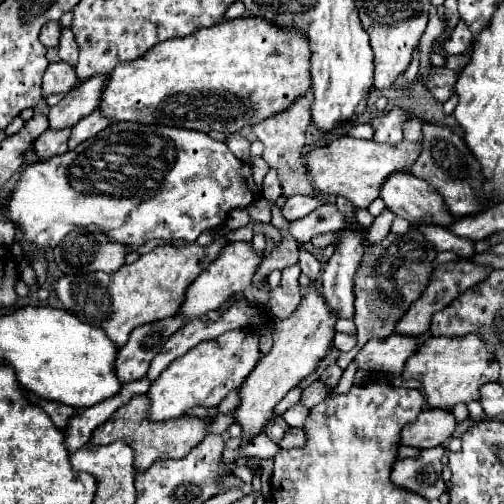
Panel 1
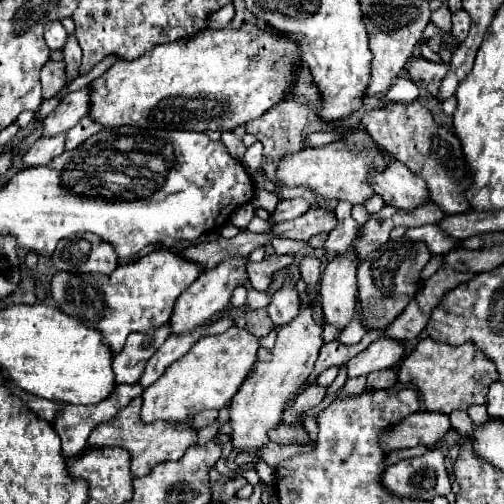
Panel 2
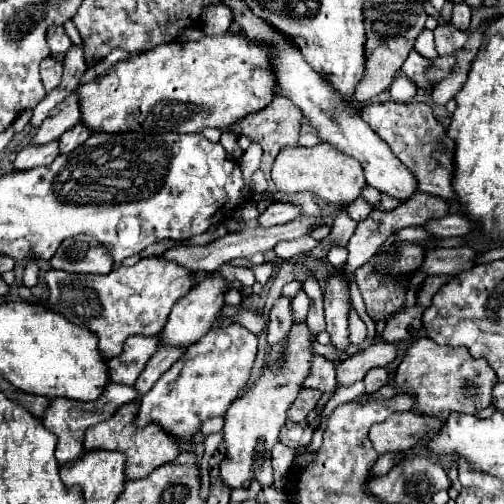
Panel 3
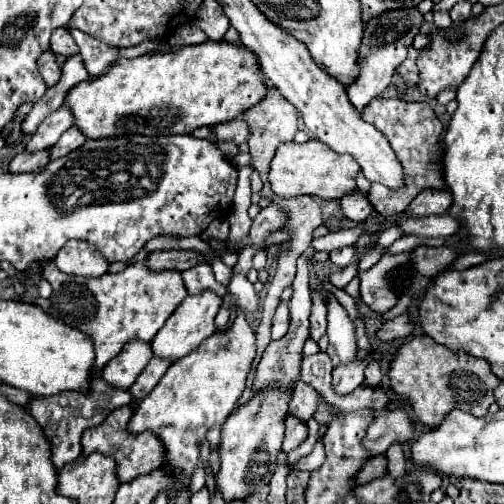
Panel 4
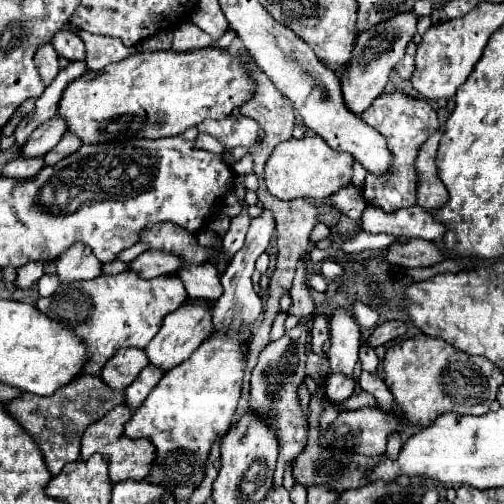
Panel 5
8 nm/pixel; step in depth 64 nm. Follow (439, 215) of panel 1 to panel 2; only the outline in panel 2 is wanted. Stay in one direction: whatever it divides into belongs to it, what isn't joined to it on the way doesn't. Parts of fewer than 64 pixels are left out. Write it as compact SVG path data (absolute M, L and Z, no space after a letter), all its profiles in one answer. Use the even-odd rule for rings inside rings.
M390 158L384 170L370 170L368 184L384 202L404 210L412 210L420 200L430 198L424 180L396 158Z

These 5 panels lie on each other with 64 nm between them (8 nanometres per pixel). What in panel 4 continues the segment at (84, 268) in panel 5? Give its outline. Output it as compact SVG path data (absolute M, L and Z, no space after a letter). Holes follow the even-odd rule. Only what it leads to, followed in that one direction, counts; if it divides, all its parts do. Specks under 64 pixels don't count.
M70 240L54 258L58 270L68 276L100 276L108 272L108 262L92 248L92 244L84 244L82 240Z

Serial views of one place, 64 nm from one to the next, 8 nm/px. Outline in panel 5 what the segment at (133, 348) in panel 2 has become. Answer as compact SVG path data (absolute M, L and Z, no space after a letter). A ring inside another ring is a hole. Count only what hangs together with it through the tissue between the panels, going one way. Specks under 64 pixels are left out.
M126 348L124 352L118 352L116 356L112 356L112 360L108 360L108 364L102 368L100 378L112 390L124 390L134 382L134 378L146 366L148 366L148 358L144 356L144 350Z

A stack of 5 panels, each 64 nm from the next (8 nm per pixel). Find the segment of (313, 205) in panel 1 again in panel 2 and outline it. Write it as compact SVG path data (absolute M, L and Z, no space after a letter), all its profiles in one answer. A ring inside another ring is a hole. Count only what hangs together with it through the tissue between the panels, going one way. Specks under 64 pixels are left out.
M294 198L294 200L280 200L276 210L270 212L270 224L280 224L286 220L294 220L298 216L302 216L304 212L308 212L310 204L302 198Z

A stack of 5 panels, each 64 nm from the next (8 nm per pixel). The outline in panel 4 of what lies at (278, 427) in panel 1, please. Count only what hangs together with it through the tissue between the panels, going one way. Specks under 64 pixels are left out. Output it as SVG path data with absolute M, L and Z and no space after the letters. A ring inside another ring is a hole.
M288 414L288 416L284 418L284 428L286 428L286 430L284 430L284 446L282 446L282 450L288 454L288 452L296 450L296 448L306 440L306 436L308 436L308 426L306 426L304 420Z

